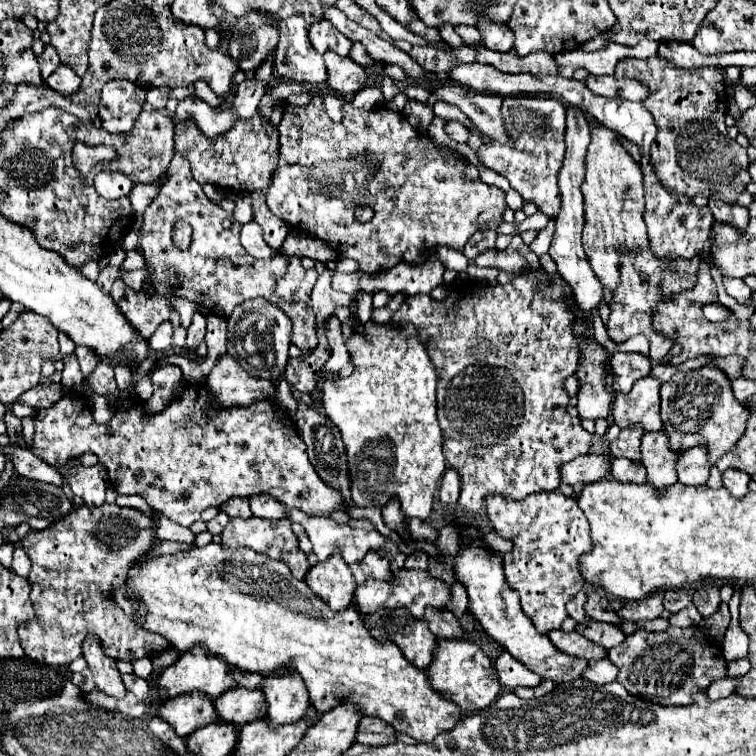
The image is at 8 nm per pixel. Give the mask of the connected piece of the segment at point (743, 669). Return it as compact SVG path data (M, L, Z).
M737 659L727 662L727 678L741 677L749 671L749 659Z

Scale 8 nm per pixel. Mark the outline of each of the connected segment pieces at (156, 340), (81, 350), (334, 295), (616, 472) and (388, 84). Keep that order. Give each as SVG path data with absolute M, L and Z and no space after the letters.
M161 323L161 327L157 327L157 331L149 337L149 347L155 351L171 349L171 335L173 335L171 323Z
M77 347L77 349L75 349L75 357L77 357L79 365L81 365L83 375L85 375L85 377L91 375L91 373L93 373L93 367L97 365L97 359L93 359L93 351L85 351L85 347Z
M325 269L317 279L311 301L313 301L313 311L315 311L317 319L327 319L329 315L335 313L337 305L347 305L349 307L351 305L351 295L335 291L331 287L331 271Z
M615 459L613 461L613 479L621 481L621 483L637 483L643 485L647 483L647 471L643 463L633 463L629 459Z
M383 77L383 81L381 81L381 93L383 93L385 101L391 101L399 93L399 87L395 87L395 83L393 83L391 77Z

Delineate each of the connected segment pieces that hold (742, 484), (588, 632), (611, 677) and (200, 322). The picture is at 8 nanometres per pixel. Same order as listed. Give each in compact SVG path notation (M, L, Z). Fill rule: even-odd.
M727 469L721 473L723 477L723 485L731 491L733 497L743 497L745 493L749 493L749 477L743 471L737 469Z
M585 617L585 619L581 621L581 625L585 625L585 629L581 631L581 635L587 637L589 641L599 643L599 645L605 647L605 649L617 647L617 645L625 639L625 635L623 635L617 627L613 627L613 625L609 625L609 623L593 621L591 617Z
M599 659L599 661L589 661L587 669L583 671L583 677L591 683L603 685L603 683L613 683L617 677L617 667L609 659Z
M195 313L193 315L193 321L187 329L187 349L195 349L203 337L205 337L205 327L207 327L207 321L205 321L205 315L201 313Z

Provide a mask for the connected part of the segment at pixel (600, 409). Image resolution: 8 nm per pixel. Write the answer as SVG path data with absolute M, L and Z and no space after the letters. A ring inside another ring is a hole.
M593 339L581 341L581 359L577 377L581 379L581 389L577 393L577 409L581 419L607 419L613 395L603 389L605 379L605 357L607 351L601 343Z

